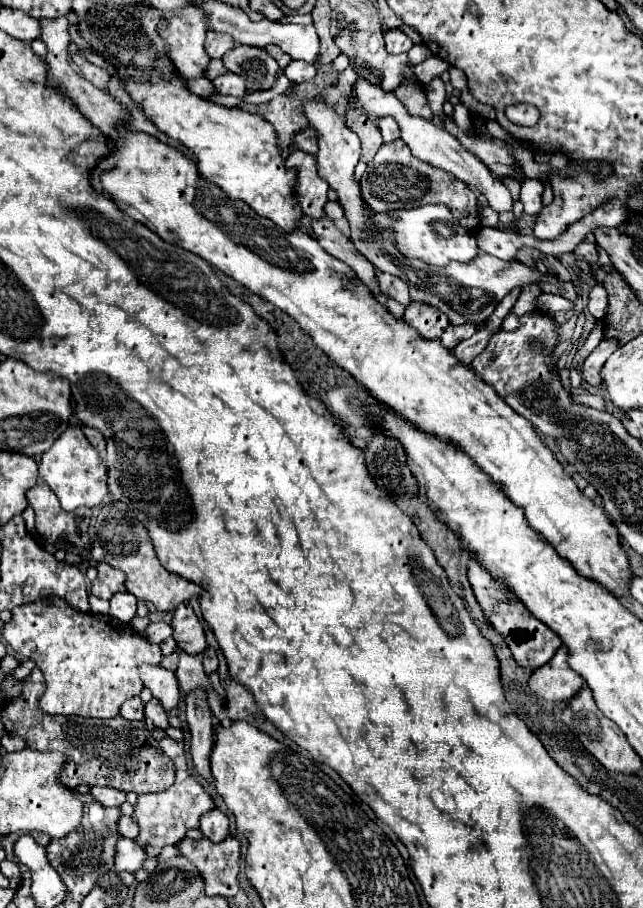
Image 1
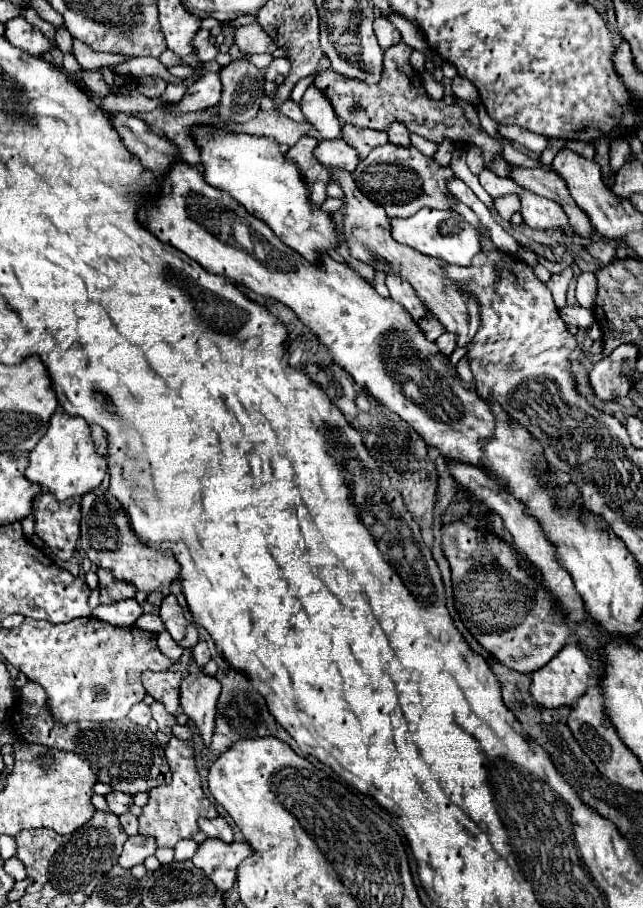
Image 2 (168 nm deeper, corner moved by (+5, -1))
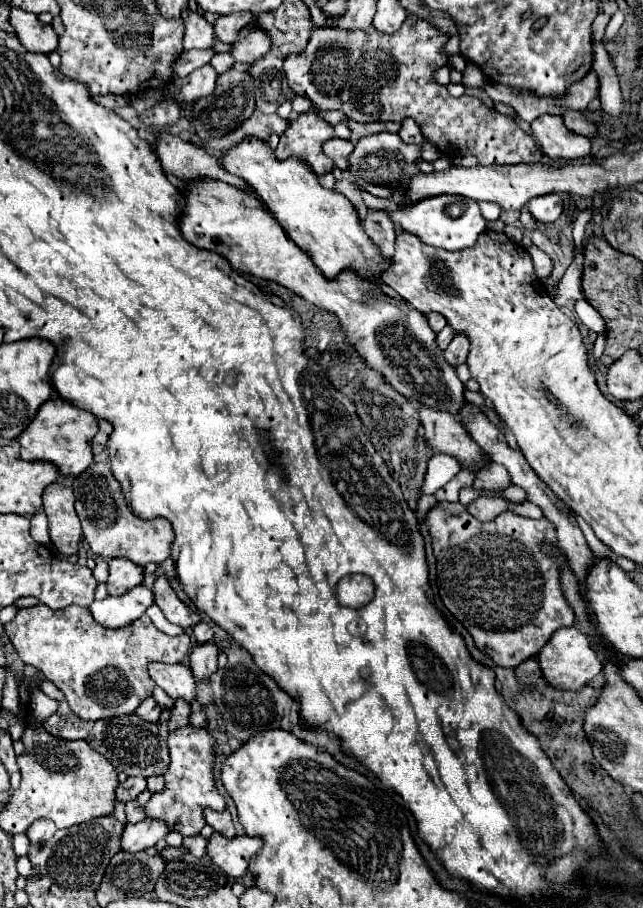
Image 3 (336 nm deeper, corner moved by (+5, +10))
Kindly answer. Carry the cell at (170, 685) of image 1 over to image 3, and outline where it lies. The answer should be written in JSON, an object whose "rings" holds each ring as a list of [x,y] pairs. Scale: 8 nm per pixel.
{"rings":[[[153,662],[149,664],[149,674],[173,700],[181,698],[185,702],[193,702],[197,698],[195,678],[189,666],[185,664],[163,664]]]}

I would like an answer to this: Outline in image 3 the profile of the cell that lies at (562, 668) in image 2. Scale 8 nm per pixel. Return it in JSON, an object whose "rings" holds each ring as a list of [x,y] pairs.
{"rings":[[[575,626],[559,628],[551,636],[551,640],[541,648],[541,652],[537,654],[537,660],[541,664],[545,680],[551,686],[563,688],[563,690],[579,690],[579,688],[583,688],[589,680],[593,680],[603,670],[603,660],[591,648],[589,638],[581,630],[577,630]]]}

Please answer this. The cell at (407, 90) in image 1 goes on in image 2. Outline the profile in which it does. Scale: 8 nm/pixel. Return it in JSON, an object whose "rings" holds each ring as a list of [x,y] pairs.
{"rings":[[[397,43],[389,51],[385,51],[383,77],[381,77],[381,83],[377,83],[377,85],[367,85],[367,83],[361,83],[361,81],[345,79],[345,77],[337,75],[331,69],[319,73],[317,79],[315,79],[315,85],[327,93],[327,97],[331,99],[331,103],[335,107],[337,117],[343,123],[353,123],[357,127],[387,131],[387,127],[393,121],[399,121],[411,133],[423,135],[425,139],[435,141],[435,143],[441,143],[443,137],[449,137],[459,147],[477,145],[483,151],[483,155],[485,155],[485,167],[491,169],[493,173],[497,173],[499,177],[509,177],[511,165],[503,157],[495,159],[495,155],[501,153],[501,143],[495,141],[493,137],[489,137],[483,129],[473,127],[465,119],[461,107],[445,105],[443,101],[433,101],[427,95],[423,83],[419,81],[419,73],[413,71],[413,67],[409,65],[411,51],[413,49],[409,45],[405,45],[405,43]]]}

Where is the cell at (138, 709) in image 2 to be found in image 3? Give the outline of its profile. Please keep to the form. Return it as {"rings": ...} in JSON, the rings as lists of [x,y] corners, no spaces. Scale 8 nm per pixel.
{"rings":[[[149,698],[149,700],[141,702],[141,706],[137,708],[135,714],[137,714],[139,718],[143,718],[145,722],[157,724],[157,722],[159,722],[159,716],[161,716],[161,708],[159,708],[159,704],[157,704],[153,698]]]}

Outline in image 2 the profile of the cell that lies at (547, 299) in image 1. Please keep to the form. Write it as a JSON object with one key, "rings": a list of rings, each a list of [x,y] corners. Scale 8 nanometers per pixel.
{"rings":[[[581,305],[563,307],[563,309],[561,309],[561,317],[563,317],[565,323],[575,325],[575,327],[583,327],[583,329],[587,329],[587,327],[591,325],[591,321],[593,321],[593,313],[587,311],[587,309],[581,307]]]}

